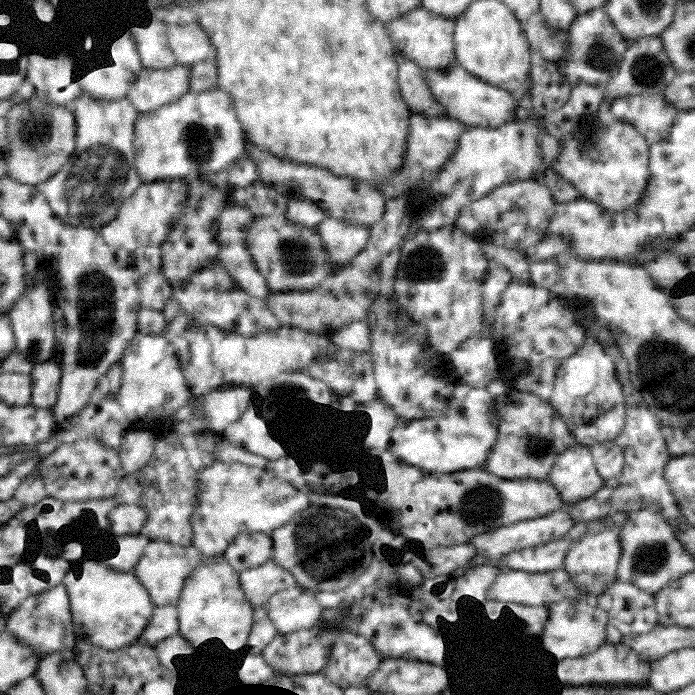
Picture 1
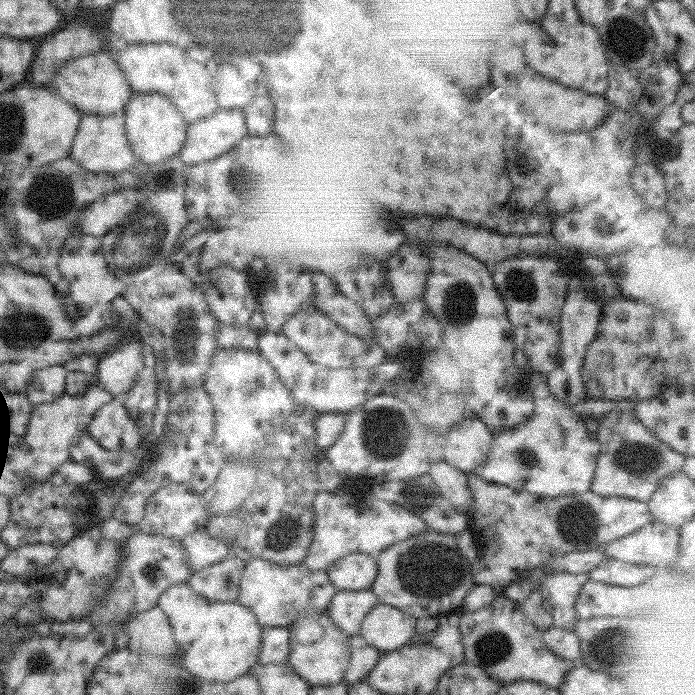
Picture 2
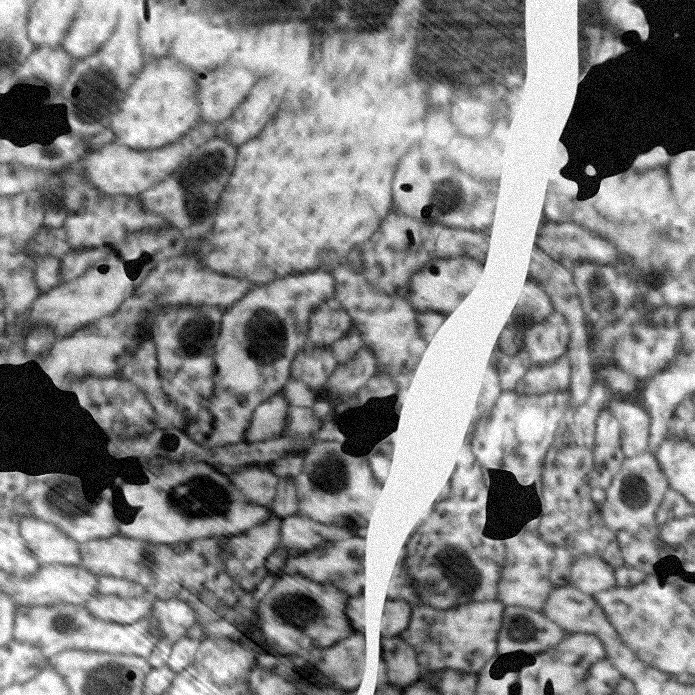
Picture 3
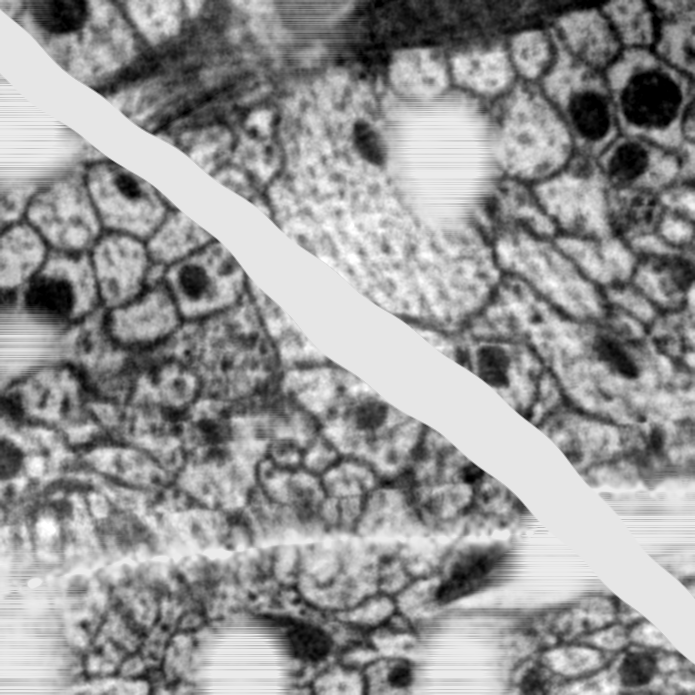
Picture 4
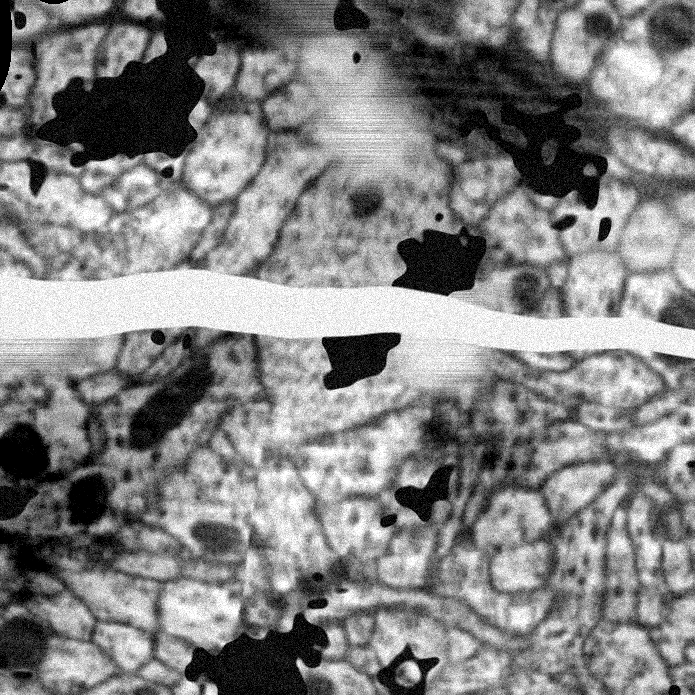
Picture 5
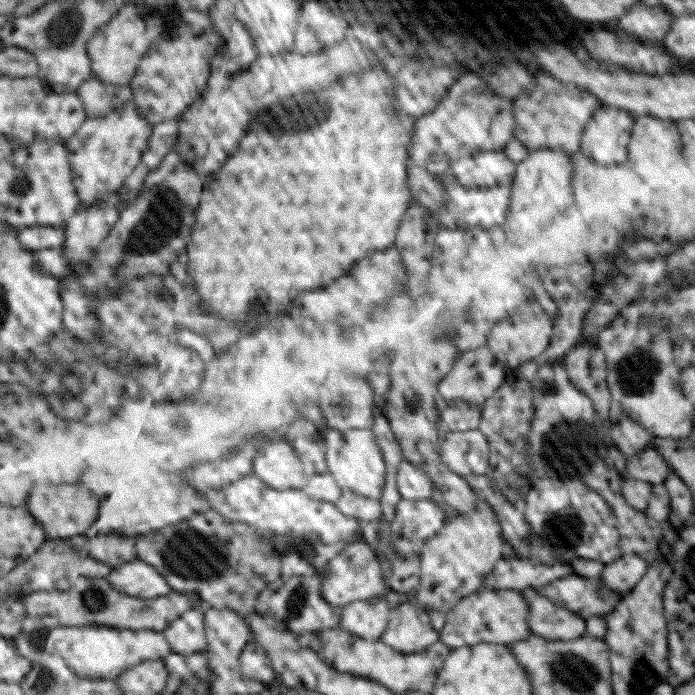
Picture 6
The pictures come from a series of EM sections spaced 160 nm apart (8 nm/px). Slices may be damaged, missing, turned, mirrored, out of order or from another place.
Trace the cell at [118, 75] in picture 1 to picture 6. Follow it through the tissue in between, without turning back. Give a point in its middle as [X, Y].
[542, 183]

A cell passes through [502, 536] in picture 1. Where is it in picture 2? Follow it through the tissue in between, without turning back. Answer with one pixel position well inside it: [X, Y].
[657, 545]

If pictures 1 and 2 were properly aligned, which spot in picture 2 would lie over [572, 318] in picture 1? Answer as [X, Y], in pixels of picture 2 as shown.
[662, 335]

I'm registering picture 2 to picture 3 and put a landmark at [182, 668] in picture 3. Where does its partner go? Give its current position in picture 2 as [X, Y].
[543, 626]

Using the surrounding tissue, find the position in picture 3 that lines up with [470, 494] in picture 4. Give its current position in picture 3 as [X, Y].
[177, 416]

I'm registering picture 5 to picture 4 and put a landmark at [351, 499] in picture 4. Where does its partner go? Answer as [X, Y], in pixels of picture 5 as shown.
[368, 566]

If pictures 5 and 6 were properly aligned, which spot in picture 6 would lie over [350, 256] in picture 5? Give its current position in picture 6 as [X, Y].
[314, 155]

